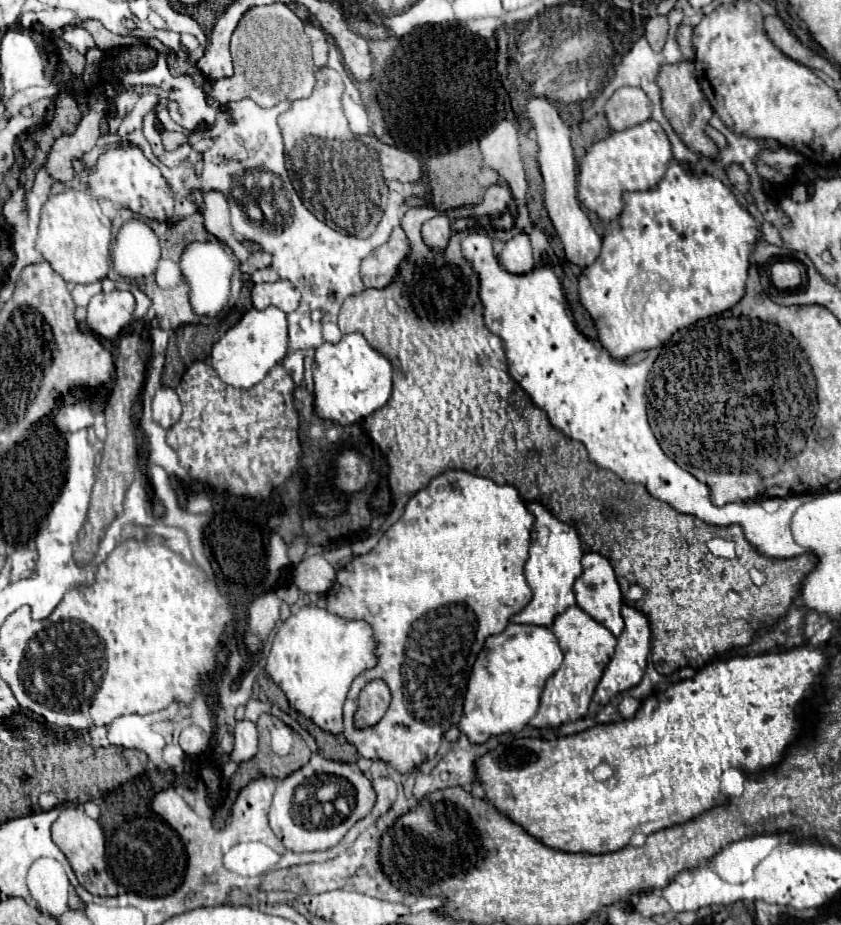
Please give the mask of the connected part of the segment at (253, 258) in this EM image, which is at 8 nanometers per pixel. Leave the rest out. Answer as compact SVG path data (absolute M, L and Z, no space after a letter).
M256 251L256 253L252 253L244 263L242 263L242 273L254 273L254 271L258 271L258 269L264 269L264 267L268 267L272 263L272 255L270 253L266 253L266 251Z

